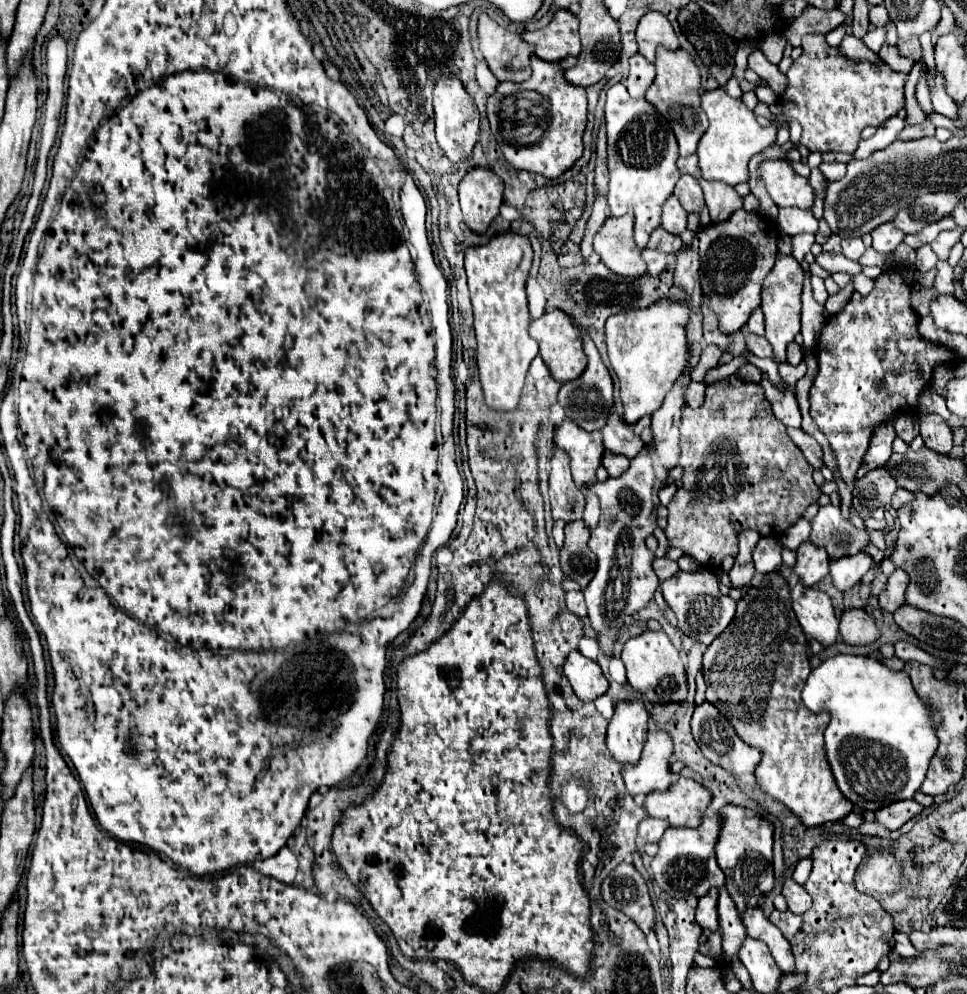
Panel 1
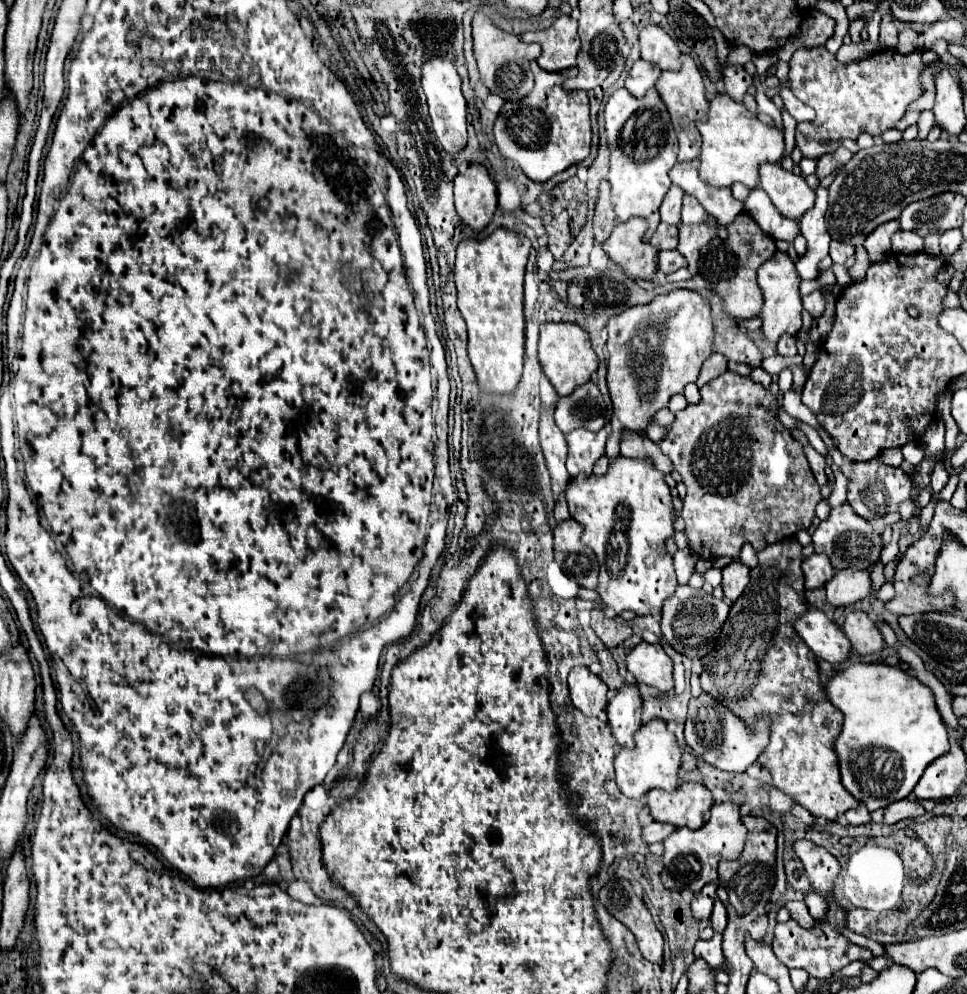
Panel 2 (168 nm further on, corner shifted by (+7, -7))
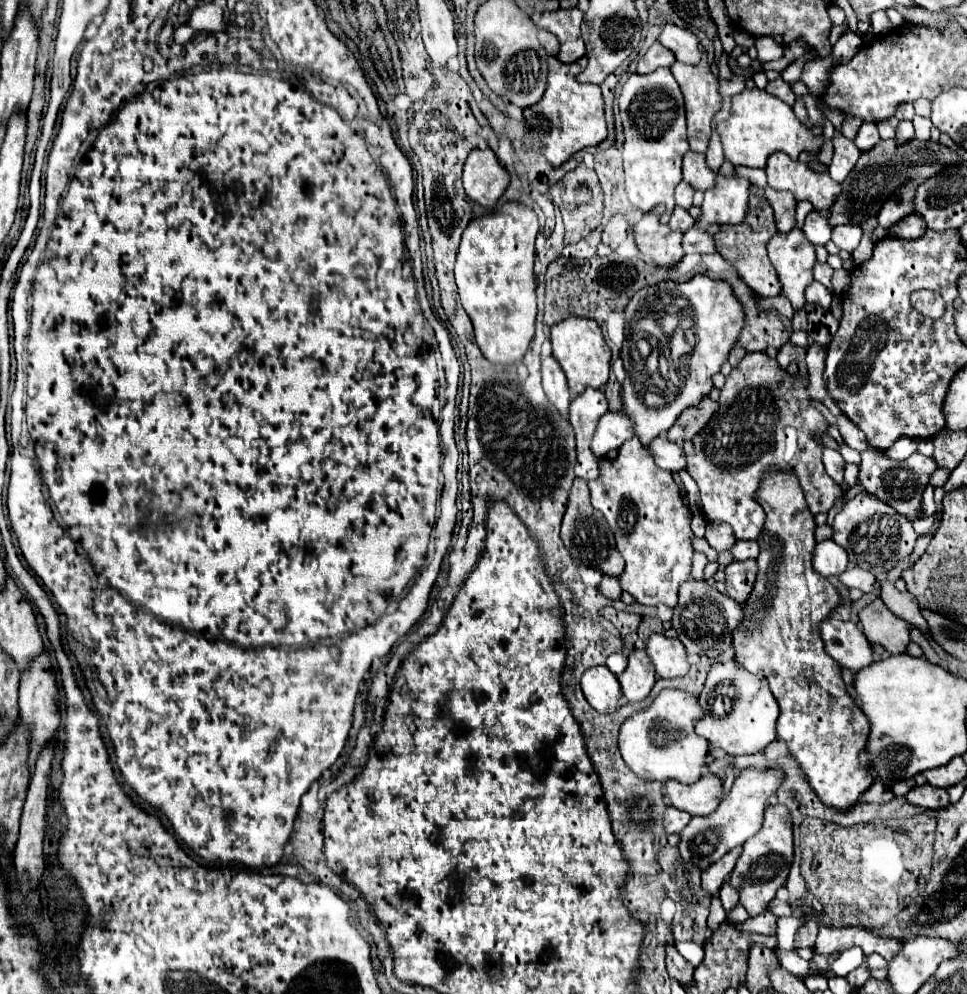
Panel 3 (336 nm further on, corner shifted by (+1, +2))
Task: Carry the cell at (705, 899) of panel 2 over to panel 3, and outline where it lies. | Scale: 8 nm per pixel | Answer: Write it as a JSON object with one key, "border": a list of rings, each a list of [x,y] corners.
{"border":[[[735,847],[731,849],[727,855],[723,855],[723,859],[719,859],[717,863],[709,865],[705,871],[703,871],[703,889],[709,891],[711,895],[717,895],[719,887],[723,885],[723,881],[729,877],[729,873],[733,871],[739,855],[741,855],[743,847]]]}

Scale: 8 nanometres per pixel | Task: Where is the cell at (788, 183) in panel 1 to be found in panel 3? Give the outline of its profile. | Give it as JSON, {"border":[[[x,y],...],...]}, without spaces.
{"border":[[[777,151],[769,157],[767,183],[779,191],[791,191],[797,201],[809,201],[815,209],[829,209],[841,195],[841,185],[829,173],[817,173],[801,161],[791,161],[789,155]]]}

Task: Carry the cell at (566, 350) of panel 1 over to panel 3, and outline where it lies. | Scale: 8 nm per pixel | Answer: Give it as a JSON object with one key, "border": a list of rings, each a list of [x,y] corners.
{"border":[[[569,317],[565,321],[559,321],[551,327],[551,343],[553,343],[553,357],[561,363],[571,391],[583,393],[587,387],[601,389],[607,383],[611,351],[603,339],[597,321],[583,317]]]}

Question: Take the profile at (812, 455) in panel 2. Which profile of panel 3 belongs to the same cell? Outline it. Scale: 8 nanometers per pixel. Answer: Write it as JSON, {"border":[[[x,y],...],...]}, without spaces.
{"border":[[[823,449],[823,463],[825,463],[825,469],[827,469],[829,477],[835,479],[837,483],[843,483],[843,467],[845,467],[845,461],[843,461],[841,453],[837,453],[833,449]]]}

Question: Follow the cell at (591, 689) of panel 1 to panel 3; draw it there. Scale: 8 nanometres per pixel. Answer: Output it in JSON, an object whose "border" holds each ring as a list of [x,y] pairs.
{"border":[[[605,665],[587,669],[581,677],[581,689],[597,713],[615,713],[623,695],[617,675],[611,673]]]}

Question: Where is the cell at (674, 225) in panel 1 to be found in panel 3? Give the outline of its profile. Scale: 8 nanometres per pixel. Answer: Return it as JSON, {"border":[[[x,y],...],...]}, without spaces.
{"border":[[[681,181],[679,185],[677,185],[677,189],[675,189],[675,201],[677,201],[677,205],[681,205],[683,209],[689,209],[693,203],[693,193],[695,193],[695,189],[689,185],[689,183],[685,183],[685,181]]]}

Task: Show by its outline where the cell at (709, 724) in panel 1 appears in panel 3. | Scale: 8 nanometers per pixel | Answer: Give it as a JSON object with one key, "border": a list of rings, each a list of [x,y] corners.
{"border":[[[735,659],[711,665],[705,687],[699,695],[699,703],[707,715],[695,725],[697,735],[713,743],[713,747],[725,749],[729,755],[759,753],[775,739],[779,705],[769,689],[767,679],[763,673],[749,673]]]}

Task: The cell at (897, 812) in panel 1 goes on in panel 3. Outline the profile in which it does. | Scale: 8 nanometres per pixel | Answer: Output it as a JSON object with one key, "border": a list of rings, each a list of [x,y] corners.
{"border":[[[929,783],[921,785],[921,787],[913,787],[909,793],[907,793],[907,799],[919,807],[925,807],[925,809],[941,809],[941,807],[949,807],[951,801],[949,801],[949,793],[945,789],[939,789],[939,787],[931,787]]]}

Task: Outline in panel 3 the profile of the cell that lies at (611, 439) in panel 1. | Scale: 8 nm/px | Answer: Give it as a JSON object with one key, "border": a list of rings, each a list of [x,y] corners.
{"border":[[[657,437],[649,445],[649,451],[651,455],[655,455],[655,463],[659,463],[661,469],[671,473],[679,473],[685,469],[685,453],[679,443],[673,443],[665,437]]]}

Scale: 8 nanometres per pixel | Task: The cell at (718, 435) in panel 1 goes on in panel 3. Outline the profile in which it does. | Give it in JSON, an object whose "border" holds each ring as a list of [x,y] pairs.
{"border":[[[761,351],[747,353],[739,367],[731,371],[721,389],[719,411],[707,427],[683,447],[687,453],[687,471],[699,485],[703,511],[709,521],[727,521],[737,539],[757,539],[765,511],[755,503],[753,495],[767,465],[777,465],[799,477],[813,515],[829,513],[845,495],[843,487],[835,483],[823,467],[819,435],[827,433],[829,423],[811,401],[807,395],[807,379],[799,381]]]}

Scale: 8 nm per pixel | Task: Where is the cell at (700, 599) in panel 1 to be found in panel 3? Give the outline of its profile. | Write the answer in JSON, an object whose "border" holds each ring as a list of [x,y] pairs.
{"border":[[[689,579],[679,589],[679,603],[673,609],[673,629],[677,631],[679,641],[687,647],[687,653],[719,657],[725,649],[733,645],[733,631],[743,621],[743,607],[731,601],[729,595],[719,593],[715,587],[707,585],[707,581]]]}

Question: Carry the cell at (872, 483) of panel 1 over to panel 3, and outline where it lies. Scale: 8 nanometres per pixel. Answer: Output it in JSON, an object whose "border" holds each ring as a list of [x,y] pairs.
{"border":[[[873,449],[861,453],[863,461],[859,465],[859,479],[865,485],[865,491],[871,495],[877,495],[877,499],[883,499],[885,503],[891,503],[901,515],[905,515],[909,521],[921,519],[921,503],[923,503],[923,491],[929,485],[929,479],[935,469],[939,469],[937,461],[933,457],[925,457],[921,453],[913,453],[905,461],[889,459]]]}

